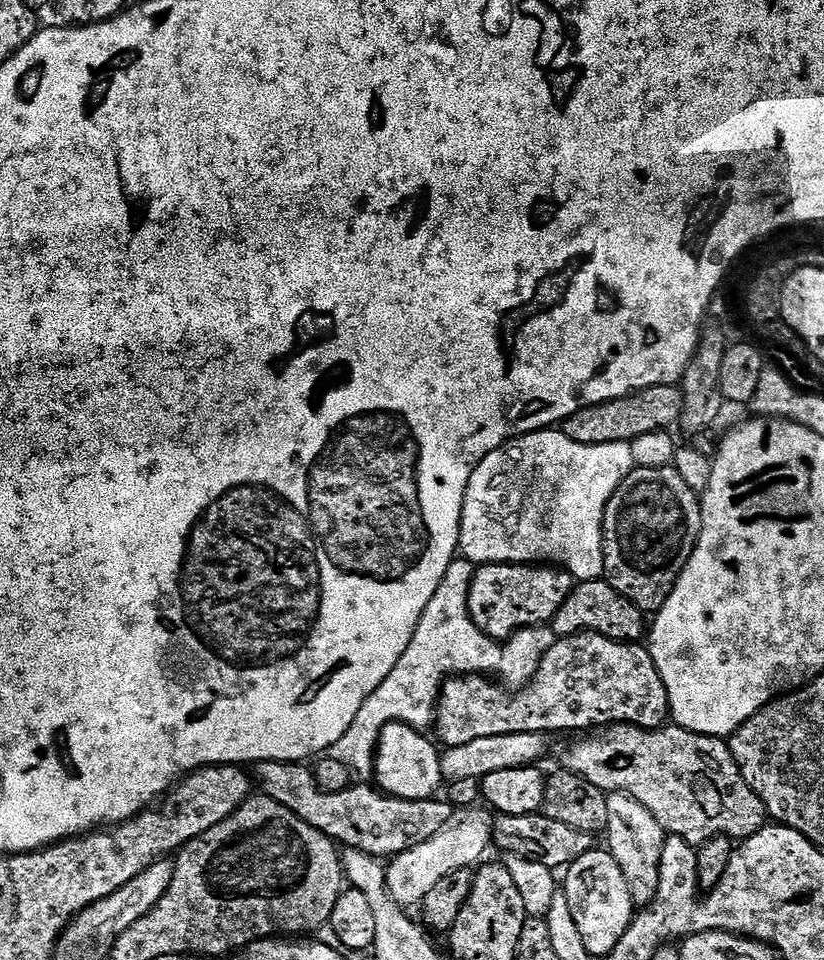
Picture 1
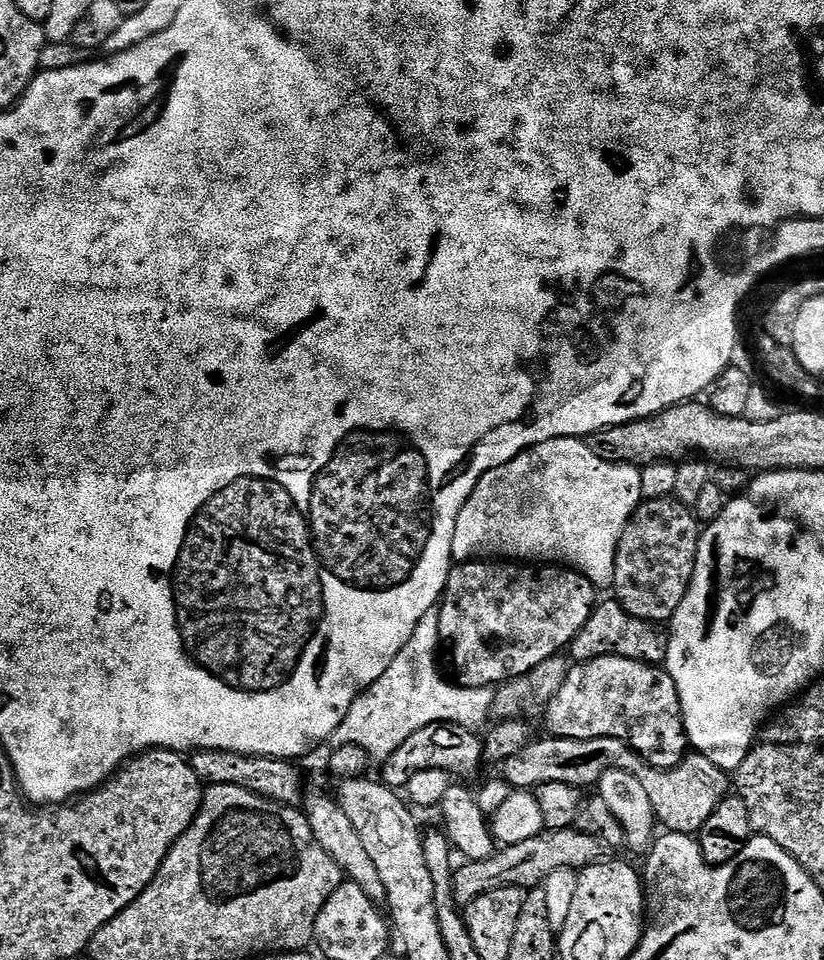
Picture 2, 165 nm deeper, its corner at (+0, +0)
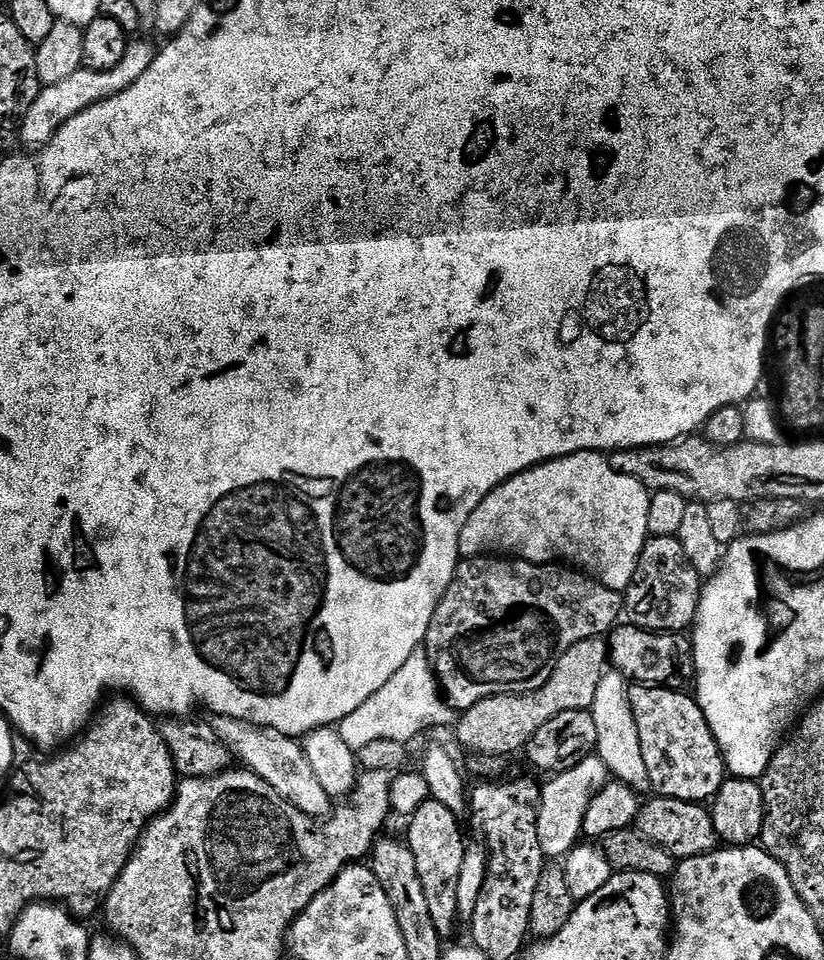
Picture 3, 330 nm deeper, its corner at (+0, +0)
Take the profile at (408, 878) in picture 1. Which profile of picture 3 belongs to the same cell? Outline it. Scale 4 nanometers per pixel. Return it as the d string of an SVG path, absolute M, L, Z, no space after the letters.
M589 754L565 772L553 775L548 785L540 789L540 804L537 806L538 842L545 857L563 858L576 847L582 836L582 818L586 818L586 806L594 794L610 783L610 773L596 754Z

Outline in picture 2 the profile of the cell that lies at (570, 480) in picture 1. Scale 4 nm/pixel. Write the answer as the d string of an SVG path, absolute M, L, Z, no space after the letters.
M574 436L547 440L527 448L480 479L456 523L452 559L456 562L480 562L485 558L499 558L504 562L563 566L582 573L597 589L611 589L616 582L620 540L643 500L642 474L637 465L603 460L594 454L587 442Z

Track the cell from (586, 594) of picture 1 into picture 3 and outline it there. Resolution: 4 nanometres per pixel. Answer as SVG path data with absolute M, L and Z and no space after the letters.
M624 622L612 629L606 641L611 667L633 685L680 686L683 680L691 681L696 675L692 642L687 635L651 632Z

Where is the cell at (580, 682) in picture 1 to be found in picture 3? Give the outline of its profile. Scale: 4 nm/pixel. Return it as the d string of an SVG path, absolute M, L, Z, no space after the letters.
M637 684L629 687L628 702L638 726L643 761L656 796L708 802L726 779L724 758L695 699L672 686Z

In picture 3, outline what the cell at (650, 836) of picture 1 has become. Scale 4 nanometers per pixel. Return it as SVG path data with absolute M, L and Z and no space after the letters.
M605 671L590 709L594 725L597 726L595 751L615 779L623 782L637 794L646 794L651 791L649 770L646 767L646 762L643 761L638 726L632 713L632 707L628 702L629 687L629 681L625 680L621 672Z

